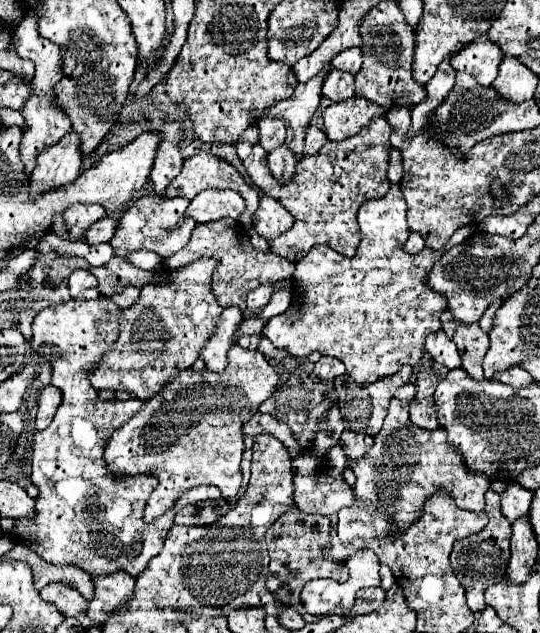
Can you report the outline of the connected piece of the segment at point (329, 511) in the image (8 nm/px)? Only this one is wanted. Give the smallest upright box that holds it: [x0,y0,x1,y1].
[294,470,354,526]

